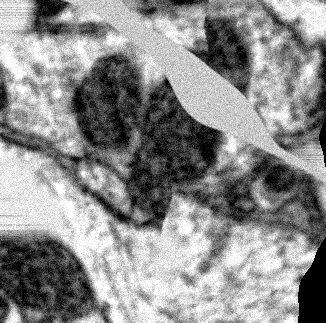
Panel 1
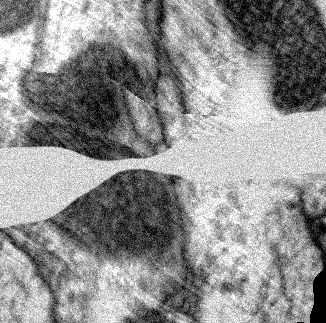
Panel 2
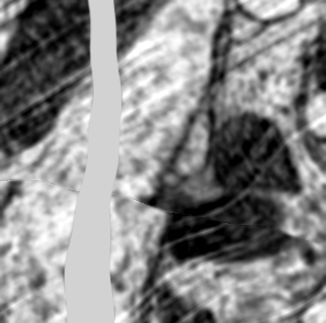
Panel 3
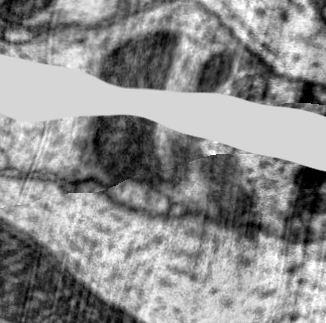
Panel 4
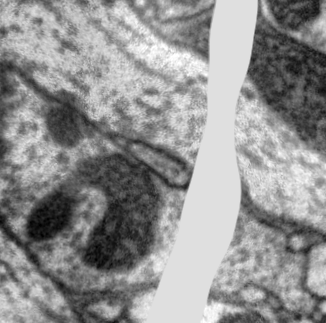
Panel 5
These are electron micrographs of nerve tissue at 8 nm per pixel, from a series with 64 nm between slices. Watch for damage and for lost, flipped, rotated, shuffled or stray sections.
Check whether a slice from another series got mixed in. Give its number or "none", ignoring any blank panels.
none

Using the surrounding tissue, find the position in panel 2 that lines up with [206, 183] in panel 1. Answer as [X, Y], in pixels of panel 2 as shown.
[169, 256]

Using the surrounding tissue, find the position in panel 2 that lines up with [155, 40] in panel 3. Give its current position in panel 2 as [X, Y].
[209, 13]

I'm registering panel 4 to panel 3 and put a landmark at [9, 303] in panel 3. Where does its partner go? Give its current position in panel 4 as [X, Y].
[318, 320]

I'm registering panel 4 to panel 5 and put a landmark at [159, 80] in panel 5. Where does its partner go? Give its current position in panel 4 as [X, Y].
[137, 283]

